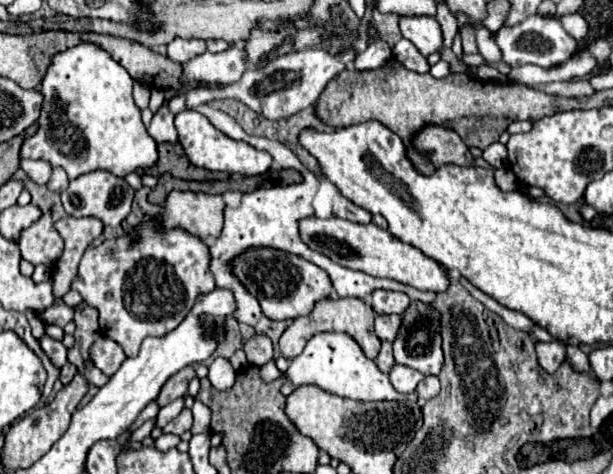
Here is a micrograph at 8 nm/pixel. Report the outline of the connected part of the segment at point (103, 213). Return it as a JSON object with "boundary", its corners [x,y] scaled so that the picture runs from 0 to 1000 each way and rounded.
{"boundary":[[[162,359],[162,363],[142,363],[142,367],[116,380],[113,397],[100,405],[100,422],[103,422],[103,439],[109,443],[113,456],[122,456],[122,460],[155,456],[155,460],[168,464],[168,473],[175,473],[175,477],[194,477],[214,443],[217,409],[220,409],[220,401],[204,384],[204,376],[181,371],[181,363]]]}

